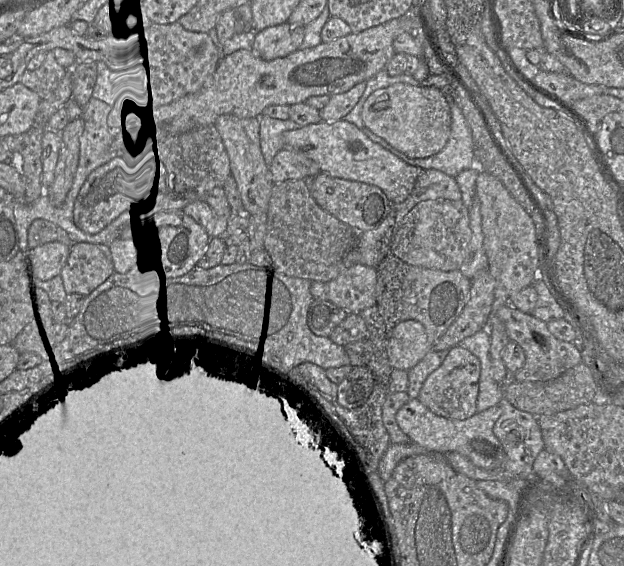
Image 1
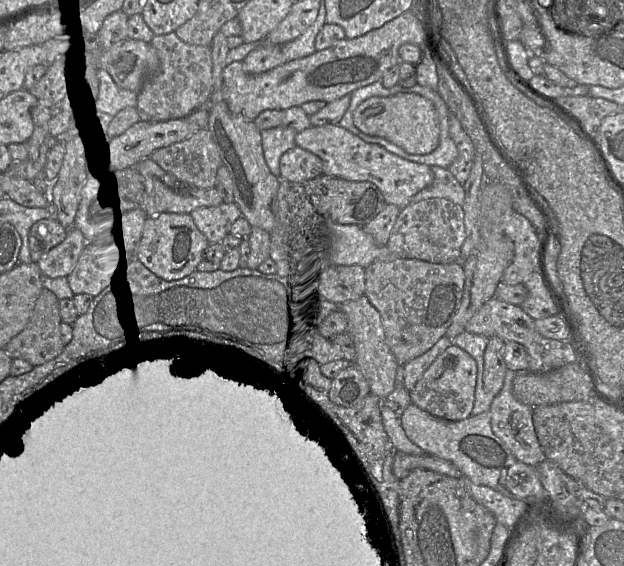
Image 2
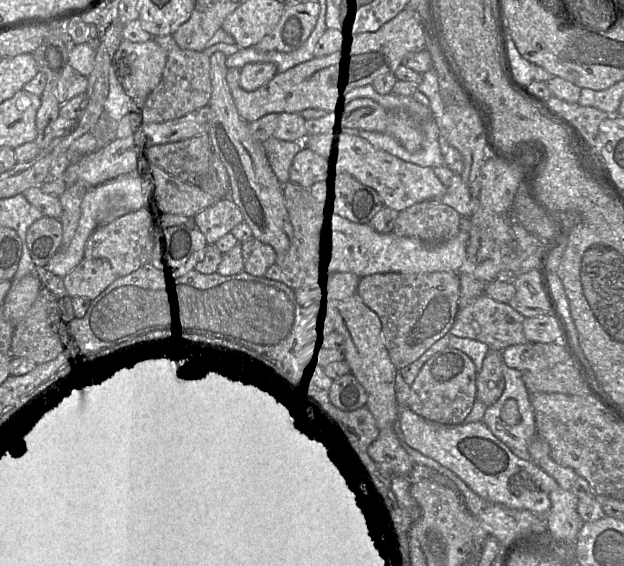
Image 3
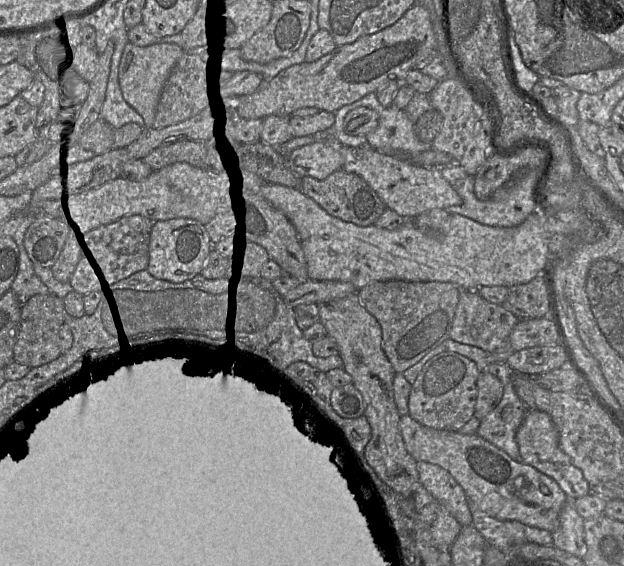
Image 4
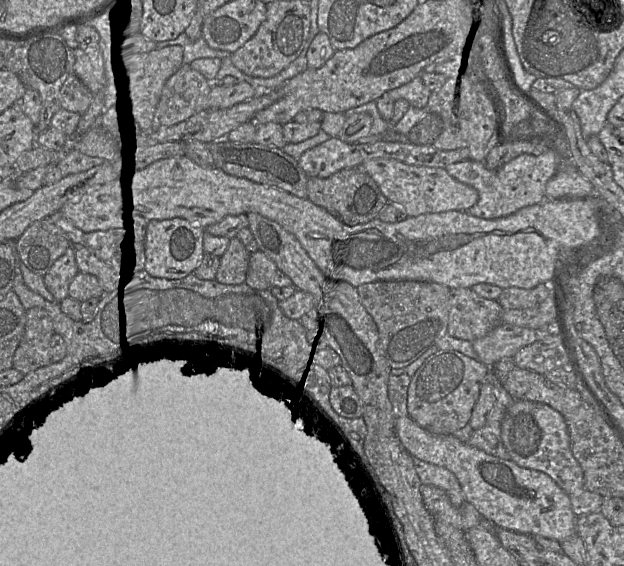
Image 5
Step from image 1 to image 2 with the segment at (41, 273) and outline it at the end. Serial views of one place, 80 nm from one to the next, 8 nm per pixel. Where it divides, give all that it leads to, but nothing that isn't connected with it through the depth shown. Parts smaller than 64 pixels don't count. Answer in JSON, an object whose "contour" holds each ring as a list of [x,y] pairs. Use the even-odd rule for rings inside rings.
{"contour":[[[73,227],[67,231],[65,240],[53,247],[37,262],[41,273],[49,278],[67,277],[88,244],[82,232],[77,228]]]}

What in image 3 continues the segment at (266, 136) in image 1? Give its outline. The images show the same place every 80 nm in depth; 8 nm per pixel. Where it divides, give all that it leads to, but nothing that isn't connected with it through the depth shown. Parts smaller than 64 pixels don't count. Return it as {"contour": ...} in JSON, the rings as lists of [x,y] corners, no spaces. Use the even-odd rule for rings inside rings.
{"contour":[[[270,137],[263,142],[269,164],[281,184],[289,181],[289,169],[296,153],[304,145],[302,141],[285,141]]]}

